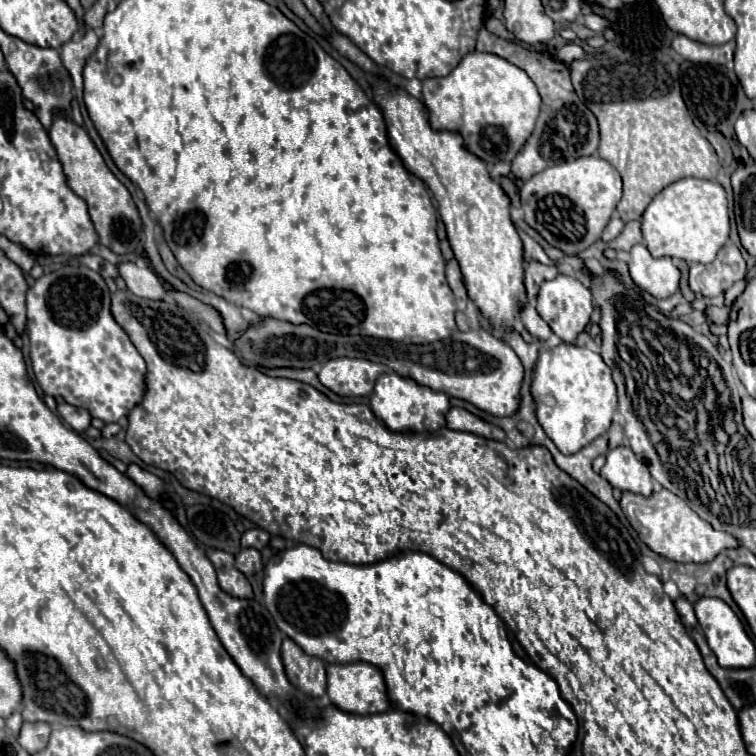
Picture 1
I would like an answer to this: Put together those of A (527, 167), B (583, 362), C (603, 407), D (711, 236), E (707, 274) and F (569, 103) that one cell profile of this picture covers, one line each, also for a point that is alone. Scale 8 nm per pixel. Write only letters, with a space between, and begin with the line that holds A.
A F
B C
D
E

